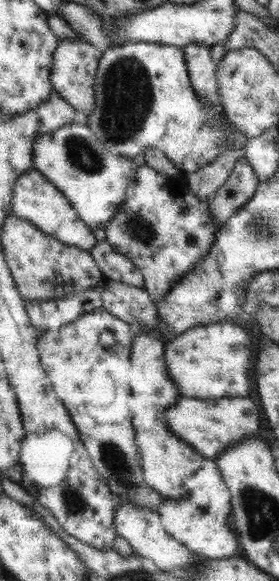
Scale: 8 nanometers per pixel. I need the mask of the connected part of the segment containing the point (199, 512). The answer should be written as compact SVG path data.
M163 501L157 513L160 515L159 521L165 533L174 537L193 553L208 559L223 559L239 555L237 549L240 547L240 541L234 532L232 522L228 524L219 521L211 510L203 509L203 505L195 505L195 503L179 505L179 501Z

